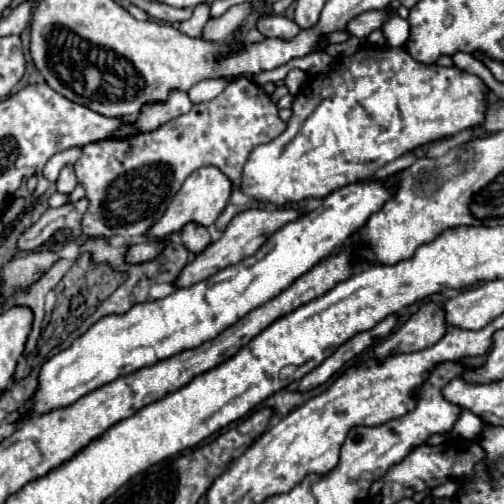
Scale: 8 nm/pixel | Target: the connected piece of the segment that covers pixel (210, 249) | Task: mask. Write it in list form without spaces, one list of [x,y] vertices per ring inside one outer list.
[[[291,208],[245,210],[245,212],[237,214],[237,216],[229,222],[229,226],[225,228],[223,236],[221,236],[217,242],[209,244],[201,254],[193,256],[193,260],[183,266],[183,270],[179,272],[179,276],[173,280],[173,286],[175,286],[175,288],[193,286],[193,284],[197,284],[197,282],[201,282],[201,280],[207,280],[209,276],[217,274],[219,270],[227,268],[227,266],[231,266],[231,264],[237,264],[239,260],[255,254],[255,252],[263,246],[263,242],[265,242],[271,234],[275,234],[283,224],[287,224],[287,222],[291,222],[291,220],[297,220],[297,218],[299,218],[299,212],[295,212],[295,210],[291,210]]]

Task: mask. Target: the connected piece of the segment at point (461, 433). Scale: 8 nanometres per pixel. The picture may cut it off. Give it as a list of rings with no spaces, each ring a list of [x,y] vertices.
[[[463,410],[461,416],[457,418],[457,422],[453,424],[451,434],[459,436],[459,438],[465,438],[465,440],[473,440],[473,438],[479,436],[481,428],[483,428],[483,422],[481,422],[473,412]]]

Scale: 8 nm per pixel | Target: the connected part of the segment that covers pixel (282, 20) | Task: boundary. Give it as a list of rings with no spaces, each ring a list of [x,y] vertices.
[[[267,16],[267,18],[259,20],[257,28],[267,38],[283,38],[283,40],[291,40],[301,32],[301,28],[285,16]]]

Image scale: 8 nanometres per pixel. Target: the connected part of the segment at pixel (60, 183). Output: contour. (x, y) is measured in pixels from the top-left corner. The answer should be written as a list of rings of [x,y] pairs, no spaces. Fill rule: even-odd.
[[[65,166],[65,168],[61,170],[59,180],[57,180],[57,192],[61,192],[61,194],[71,194],[75,186],[77,186],[77,178],[75,178],[75,172],[73,172],[73,166]]]

